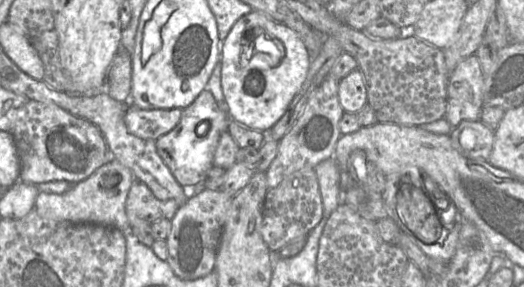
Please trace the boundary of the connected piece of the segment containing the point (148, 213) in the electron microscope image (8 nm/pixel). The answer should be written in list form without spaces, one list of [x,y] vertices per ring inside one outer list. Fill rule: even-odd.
[[[134,180],[128,192],[125,211],[130,227],[137,222],[154,223],[161,219],[171,220],[180,204],[175,200],[161,201],[142,182]]]

